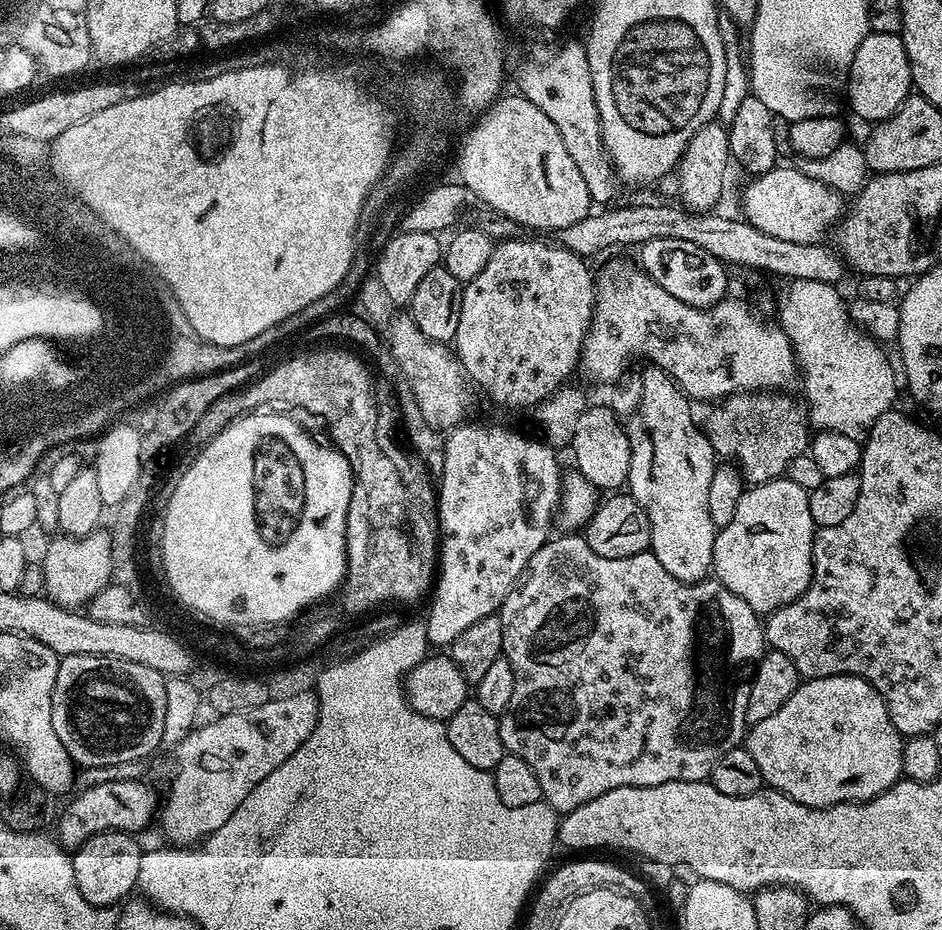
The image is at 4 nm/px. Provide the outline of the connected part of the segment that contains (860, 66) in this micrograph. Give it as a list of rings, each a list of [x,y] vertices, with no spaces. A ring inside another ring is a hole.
[[[869,31],[866,38],[862,38],[862,42],[858,46],[858,50],[854,54],[854,62],[848,71],[848,83],[846,85],[846,96],[848,92],[848,104],[852,107],[852,112],[856,116],[861,116],[867,122],[879,122],[890,118],[902,106],[902,102],[907,100],[913,91],[912,71],[910,70],[910,62],[906,54],[906,46],[902,42],[900,35],[894,34],[878,34]]]

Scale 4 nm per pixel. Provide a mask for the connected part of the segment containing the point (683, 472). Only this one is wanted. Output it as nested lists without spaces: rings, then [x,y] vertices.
[[[655,366],[639,373],[642,402],[626,420],[630,442],[627,491],[650,518],[650,551],[674,578],[687,584],[709,579],[718,529],[710,522],[707,495],[718,466],[714,446],[692,421],[689,397],[668,373]]]

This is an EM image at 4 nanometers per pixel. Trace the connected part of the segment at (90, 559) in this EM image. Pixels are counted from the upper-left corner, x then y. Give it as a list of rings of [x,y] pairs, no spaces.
[[[97,530],[82,537],[60,534],[49,539],[47,544],[48,549],[42,559],[44,592],[55,604],[61,604],[69,610],[79,609],[112,580],[111,535],[107,531]]]

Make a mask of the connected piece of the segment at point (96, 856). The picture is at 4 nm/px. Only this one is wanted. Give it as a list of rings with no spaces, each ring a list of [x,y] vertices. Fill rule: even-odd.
[[[99,832],[71,853],[76,889],[82,890],[82,898],[86,902],[111,909],[112,904],[127,901],[137,891],[145,853],[140,852],[140,844],[136,840],[139,839],[131,832]]]

